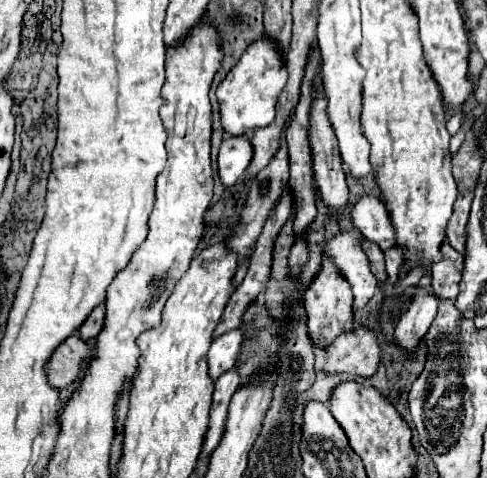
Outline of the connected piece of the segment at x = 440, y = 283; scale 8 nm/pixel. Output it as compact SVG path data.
M448 239L442 241L440 245L442 259L432 263L432 293L438 295L440 299L456 299L458 295L458 283L462 279L462 269L464 269L464 257L450 247Z

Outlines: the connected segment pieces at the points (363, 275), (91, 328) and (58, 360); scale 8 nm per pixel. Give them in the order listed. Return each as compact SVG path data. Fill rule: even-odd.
M356 229L340 231L328 241L324 249L324 253L332 255L340 265L338 271L342 271L342 275L346 275L346 279L350 281L354 291L354 309L366 307L378 287L378 281L370 271L370 261L362 247L362 239L364 237Z
M100 303L100 305L92 311L90 319L86 319L86 325L82 327L82 331L78 331L78 333L82 333L82 337L88 339L88 341L90 341L92 337L96 337L96 335L102 331L102 327L104 327L104 315L106 315L106 305Z
M78 333L70 335L62 347L54 353L54 359L50 359L48 375L50 375L50 385L64 389L74 385L80 375L82 375L82 365L90 359L92 347L88 341L84 341Z

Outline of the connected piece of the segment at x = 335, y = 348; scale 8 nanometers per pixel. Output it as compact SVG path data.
M360 325L352 331L342 333L324 351L326 371L352 373L358 377L370 377L376 373L380 363L380 343L374 329Z

